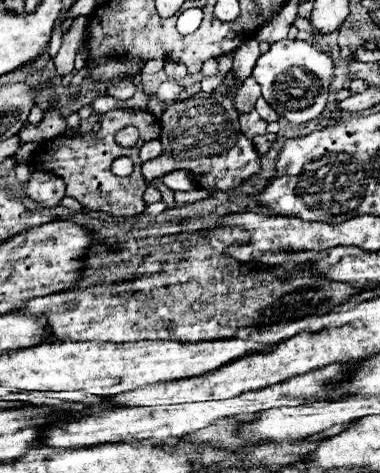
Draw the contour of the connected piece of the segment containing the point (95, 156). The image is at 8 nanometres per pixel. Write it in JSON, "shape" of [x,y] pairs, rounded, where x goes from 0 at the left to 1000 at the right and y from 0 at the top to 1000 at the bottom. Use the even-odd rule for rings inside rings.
{"shape":[[[289,230],[284,239],[274,243],[253,243],[242,239],[226,256],[216,256],[211,264],[211,285],[195,285],[195,290],[174,290],[163,285],[158,294],[132,294],[132,298],[116,298],[100,315],[100,323],[84,332],[79,345],[95,345],[95,357],[121,357],[153,374],[168,378],[174,387],[174,412],[195,416],[221,442],[237,442],[237,446],[274,446],[284,455],[305,455],[305,459],[353,459],[353,455],[368,455],[379,446],[379,404],[384,404],[384,387],[379,387],[379,374],[368,366],[368,311],[347,311],[347,315],[321,315],[305,298],[300,298],[300,285],[332,268],[332,264],[353,264],[363,277],[368,277],[368,302],[384,302],[384,298],[400,298],[400,294],[416,294],[421,290],[421,256],[389,239],[389,235],[353,235],[353,230]],[[263,256],[268,260],[268,273],[258,281],[242,277],[242,264]],[[305,332],[342,332],[353,340],[353,366],[342,374],[305,374],[289,353],[295,353],[295,340]]]}

